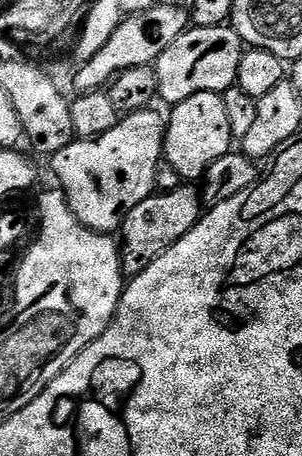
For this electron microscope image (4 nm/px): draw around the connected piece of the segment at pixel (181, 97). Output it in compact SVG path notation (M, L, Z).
M225 25L223 27L194 27L189 26L162 53L154 64L158 79L158 96L165 99L168 105L175 105L186 101L186 97L194 97L194 93L206 93L207 91L223 92L226 89L237 86L238 65L242 65L242 57L246 50L246 44L236 32L235 27Z

